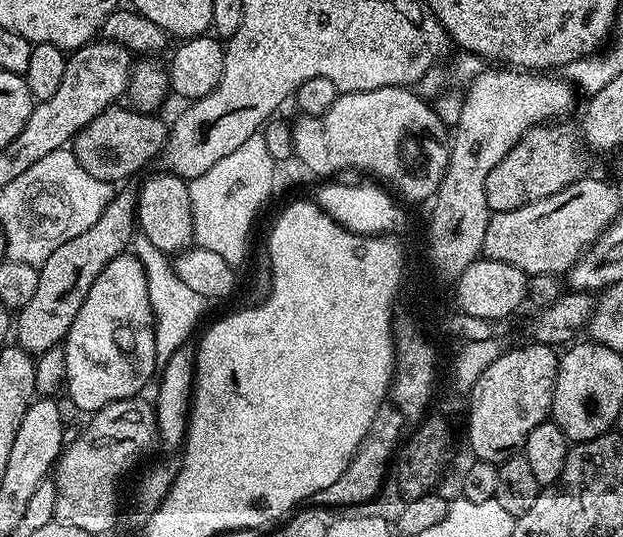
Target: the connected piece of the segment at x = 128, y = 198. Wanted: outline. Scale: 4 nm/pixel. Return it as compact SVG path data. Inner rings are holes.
M119 189L104 208L100 220L96 220L88 232L80 232L80 236L72 236L72 240L64 240L64 244L60 244L60 248L48 256L46 263L39 269L40 284L36 287L32 300L28 300L28 304L17 311L17 345L31 356L39 356L65 339L96 276L100 276L102 269L131 245L136 234L137 208L138 190Z

